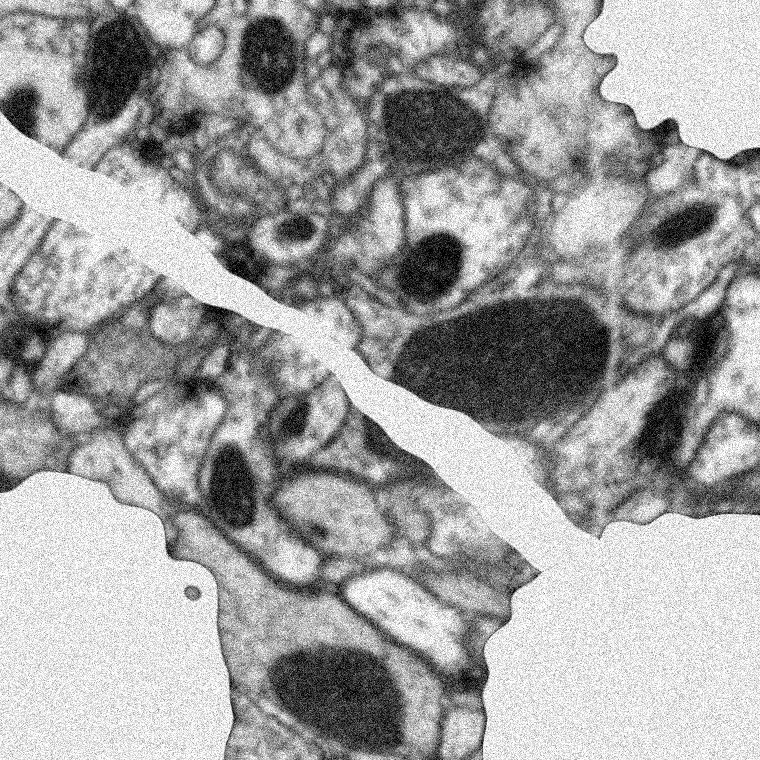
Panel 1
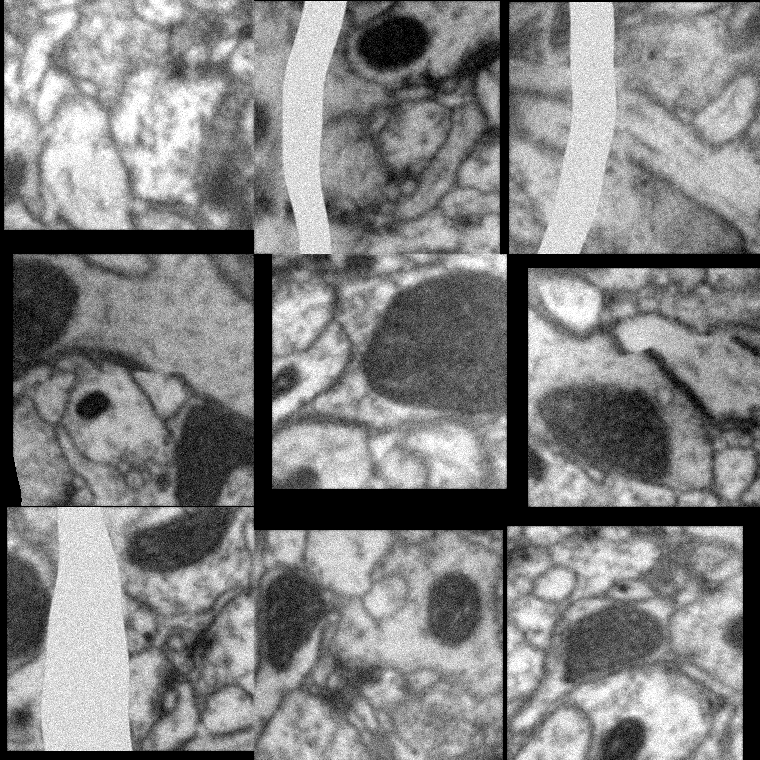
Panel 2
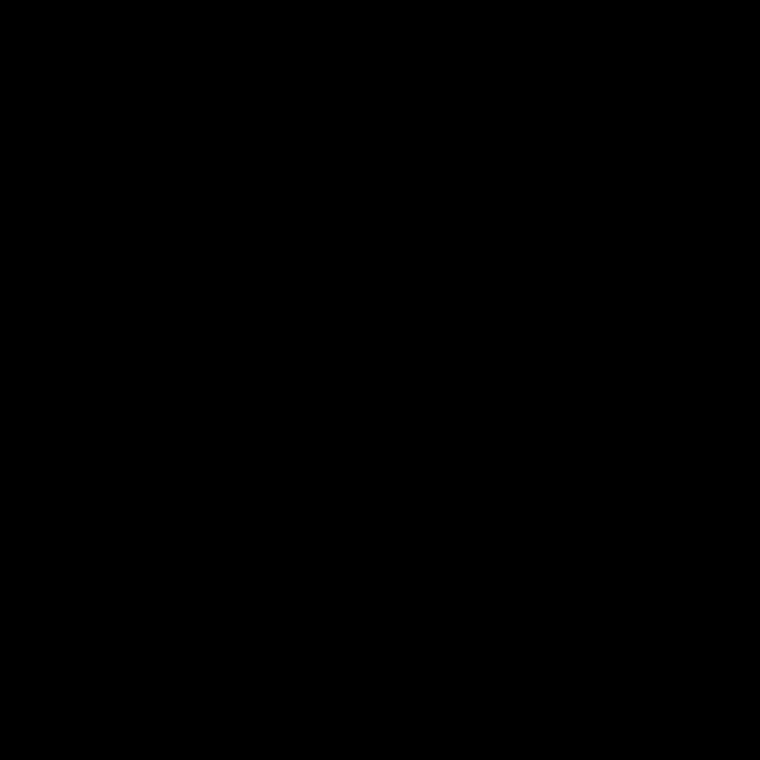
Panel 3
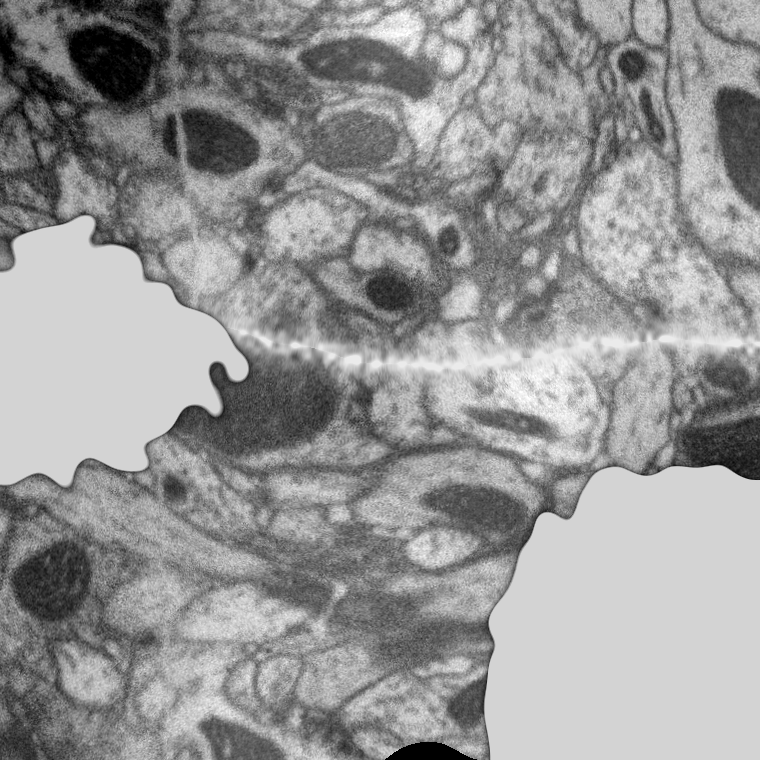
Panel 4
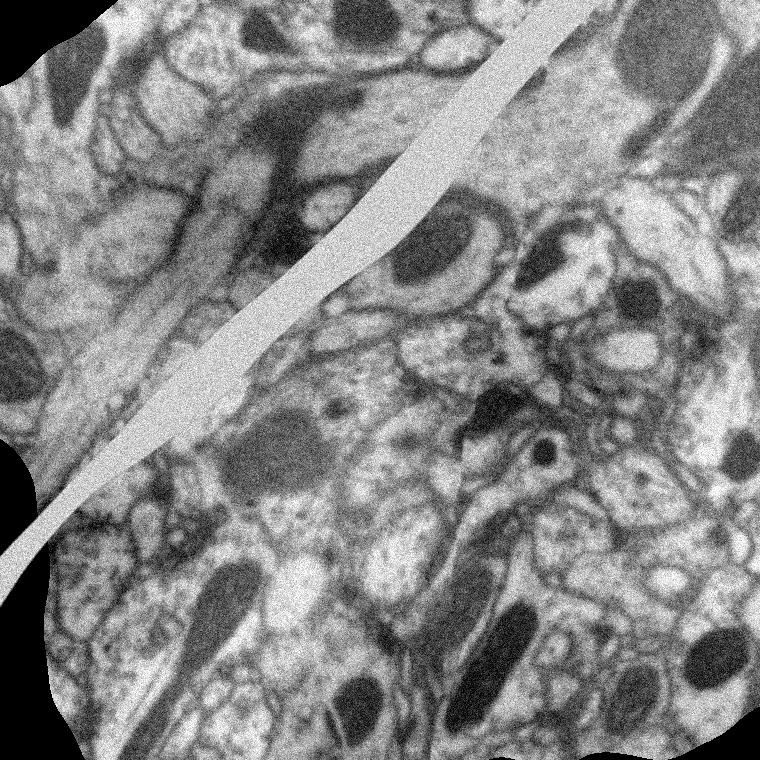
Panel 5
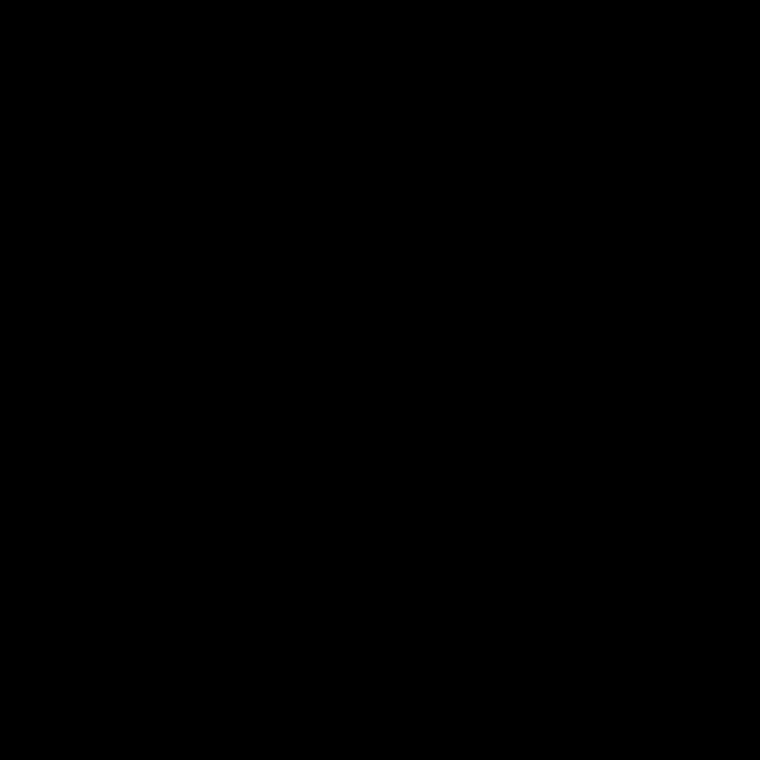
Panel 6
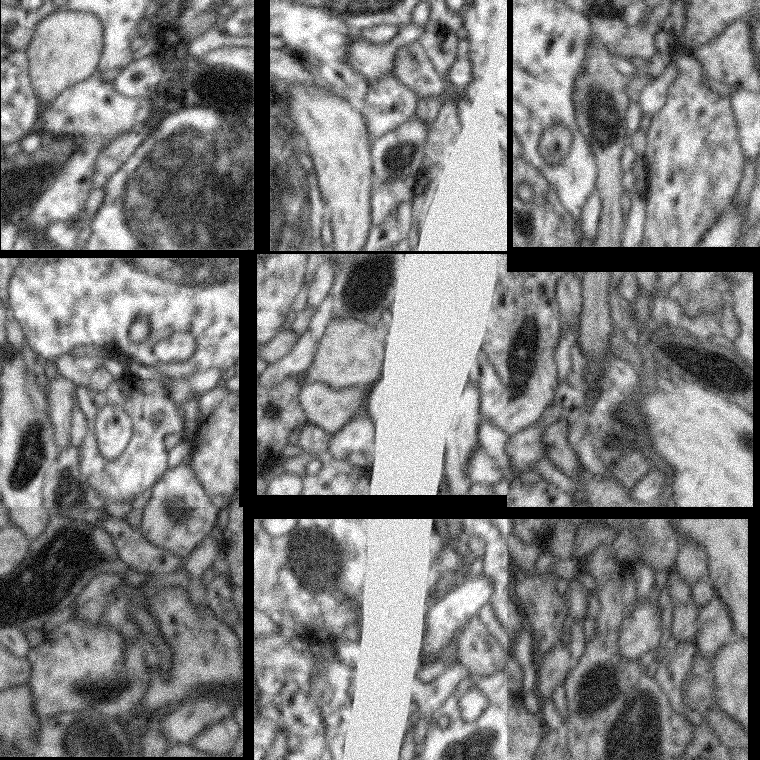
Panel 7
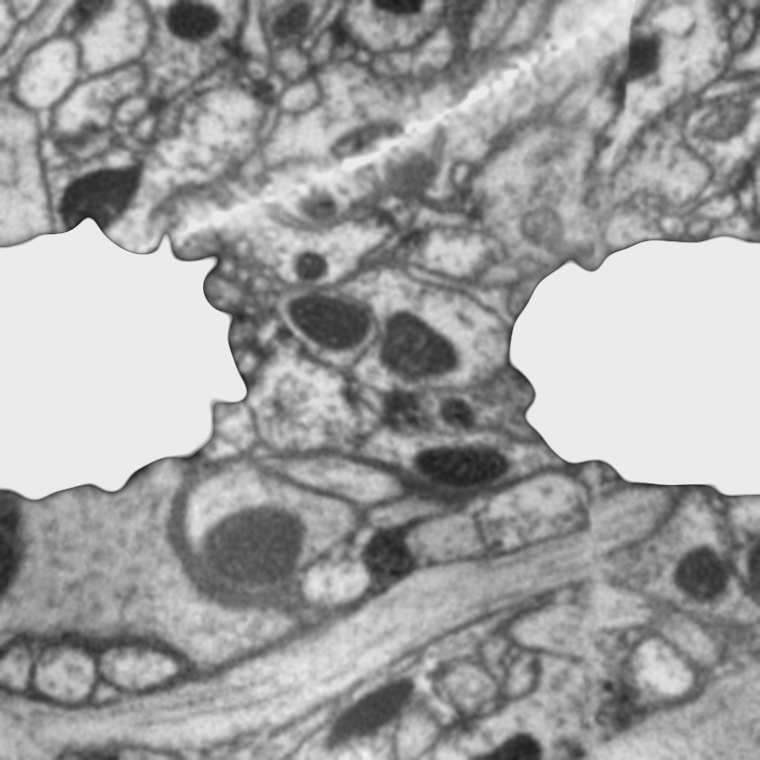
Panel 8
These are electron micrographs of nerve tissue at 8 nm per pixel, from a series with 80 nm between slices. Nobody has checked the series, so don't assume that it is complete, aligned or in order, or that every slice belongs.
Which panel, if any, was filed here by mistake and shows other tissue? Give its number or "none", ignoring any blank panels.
7

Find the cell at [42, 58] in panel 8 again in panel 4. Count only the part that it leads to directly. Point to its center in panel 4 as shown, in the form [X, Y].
[650, 12]

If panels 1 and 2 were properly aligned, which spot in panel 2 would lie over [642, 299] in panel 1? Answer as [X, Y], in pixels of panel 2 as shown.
[143, 597]

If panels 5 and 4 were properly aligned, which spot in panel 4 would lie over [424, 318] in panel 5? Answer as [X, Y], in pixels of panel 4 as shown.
[435, 457]

